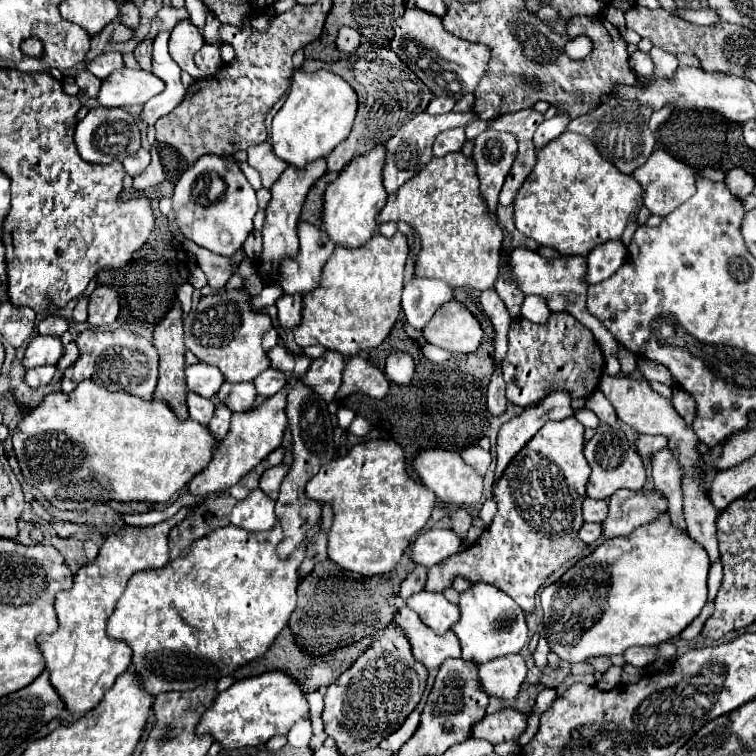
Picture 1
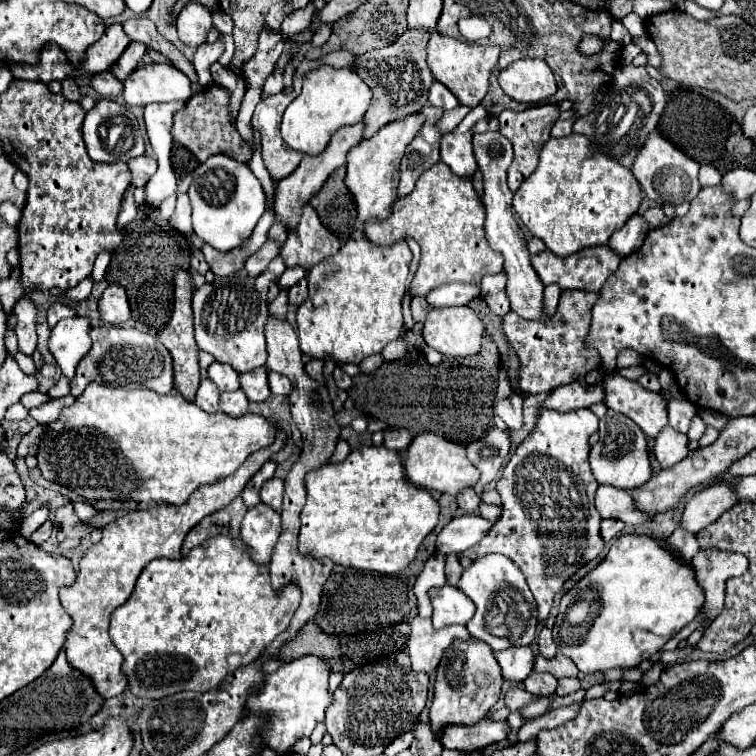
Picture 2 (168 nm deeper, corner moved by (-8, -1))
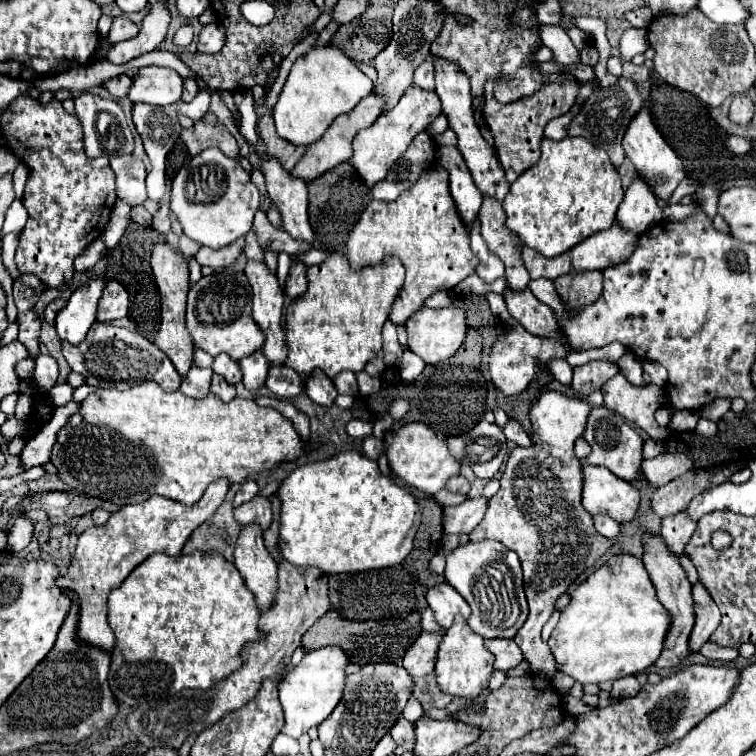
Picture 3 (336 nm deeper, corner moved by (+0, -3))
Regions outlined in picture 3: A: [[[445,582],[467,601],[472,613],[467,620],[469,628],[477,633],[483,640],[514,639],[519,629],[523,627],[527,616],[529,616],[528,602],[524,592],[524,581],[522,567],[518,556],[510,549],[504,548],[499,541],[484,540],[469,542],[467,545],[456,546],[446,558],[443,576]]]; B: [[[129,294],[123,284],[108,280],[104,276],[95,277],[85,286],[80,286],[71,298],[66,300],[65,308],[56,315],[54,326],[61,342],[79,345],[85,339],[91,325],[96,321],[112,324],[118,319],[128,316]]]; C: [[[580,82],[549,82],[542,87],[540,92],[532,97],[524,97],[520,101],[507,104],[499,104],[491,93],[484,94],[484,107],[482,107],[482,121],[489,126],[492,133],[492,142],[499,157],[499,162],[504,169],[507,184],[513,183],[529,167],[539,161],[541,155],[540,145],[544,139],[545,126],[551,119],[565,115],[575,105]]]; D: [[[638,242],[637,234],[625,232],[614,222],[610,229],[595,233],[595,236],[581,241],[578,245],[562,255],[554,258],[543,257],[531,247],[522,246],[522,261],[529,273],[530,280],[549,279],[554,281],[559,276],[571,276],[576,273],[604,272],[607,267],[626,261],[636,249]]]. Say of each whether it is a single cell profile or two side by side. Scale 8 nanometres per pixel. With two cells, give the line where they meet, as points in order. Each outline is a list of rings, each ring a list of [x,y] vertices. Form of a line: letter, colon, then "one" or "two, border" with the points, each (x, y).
A: one
B: two, border (107, 279), (97, 301), (96, 320)
C: one
D: one

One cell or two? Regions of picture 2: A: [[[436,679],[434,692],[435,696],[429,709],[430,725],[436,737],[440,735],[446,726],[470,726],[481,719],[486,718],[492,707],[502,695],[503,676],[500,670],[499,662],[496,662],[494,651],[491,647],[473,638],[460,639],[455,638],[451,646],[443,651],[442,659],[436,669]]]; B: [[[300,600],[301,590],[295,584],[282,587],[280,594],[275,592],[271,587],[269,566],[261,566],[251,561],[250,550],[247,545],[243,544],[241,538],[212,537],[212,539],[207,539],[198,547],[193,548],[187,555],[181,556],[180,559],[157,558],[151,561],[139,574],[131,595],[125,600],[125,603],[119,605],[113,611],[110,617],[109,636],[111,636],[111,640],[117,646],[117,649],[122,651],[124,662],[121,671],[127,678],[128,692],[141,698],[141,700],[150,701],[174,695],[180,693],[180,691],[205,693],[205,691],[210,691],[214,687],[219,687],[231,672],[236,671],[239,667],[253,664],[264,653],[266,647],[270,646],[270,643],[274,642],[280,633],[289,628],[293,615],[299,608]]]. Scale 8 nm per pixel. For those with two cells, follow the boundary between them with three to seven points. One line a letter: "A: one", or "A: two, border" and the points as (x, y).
A: one
B: one

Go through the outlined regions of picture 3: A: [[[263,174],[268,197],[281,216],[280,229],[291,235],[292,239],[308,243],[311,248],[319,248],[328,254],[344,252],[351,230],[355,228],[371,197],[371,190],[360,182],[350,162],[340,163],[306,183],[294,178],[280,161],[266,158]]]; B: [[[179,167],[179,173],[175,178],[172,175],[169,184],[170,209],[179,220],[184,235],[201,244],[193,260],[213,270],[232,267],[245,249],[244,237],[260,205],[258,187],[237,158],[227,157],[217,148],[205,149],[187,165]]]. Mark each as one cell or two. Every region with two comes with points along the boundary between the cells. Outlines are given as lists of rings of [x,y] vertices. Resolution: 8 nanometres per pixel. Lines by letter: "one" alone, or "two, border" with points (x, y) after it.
A: two, border (306, 183), (307, 216), (316, 247)
B: two, border (243, 238), (240, 237), (225, 247), (217, 249), (201, 246)

